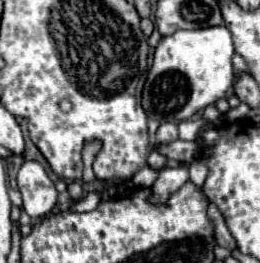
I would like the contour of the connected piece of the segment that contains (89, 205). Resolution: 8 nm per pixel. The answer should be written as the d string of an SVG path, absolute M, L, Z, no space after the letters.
M89 194L89 196L81 198L81 200L77 200L69 210L71 212L89 212L89 210L97 208L97 204L99 204L99 194Z

